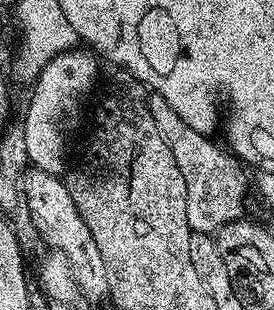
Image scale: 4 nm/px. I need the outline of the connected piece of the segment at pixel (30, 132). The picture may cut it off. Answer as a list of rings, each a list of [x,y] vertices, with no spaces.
[[[69,51],[60,53],[46,63],[31,86],[32,98],[24,113],[23,156],[35,168],[60,175],[65,172],[64,152],[68,149],[68,132],[80,121],[80,108],[96,81],[97,58],[91,52]]]

